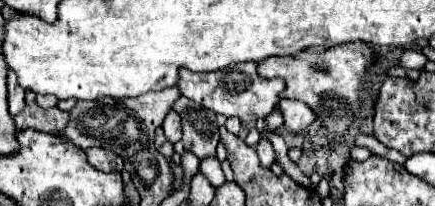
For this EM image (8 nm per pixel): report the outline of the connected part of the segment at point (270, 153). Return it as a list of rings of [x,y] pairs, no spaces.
[[[260,139],[258,143],[256,143],[256,153],[258,153],[258,157],[260,157],[260,163],[264,165],[264,167],[270,167],[272,163],[274,163],[274,157],[276,157],[276,153],[274,153],[274,149],[272,149],[272,143],[268,141],[268,139]]]

